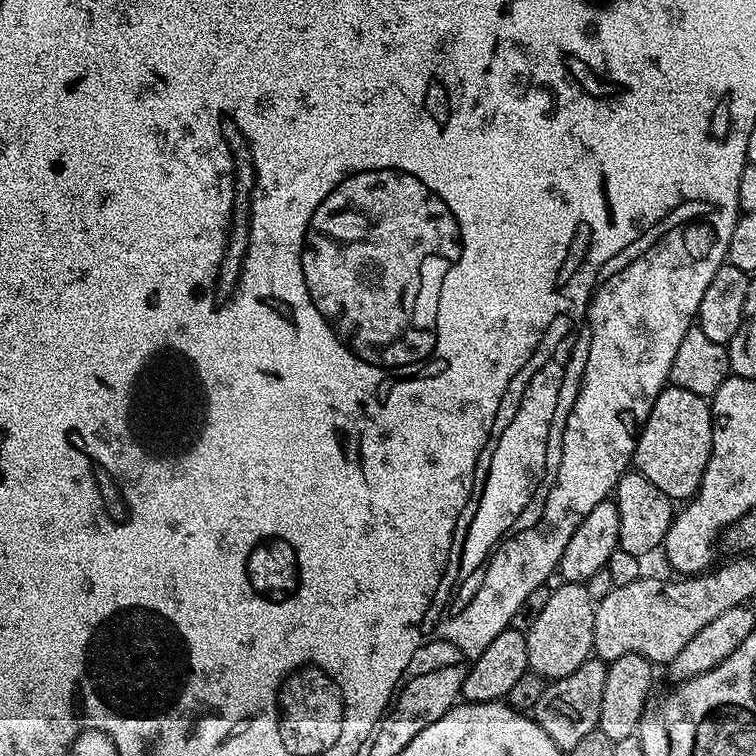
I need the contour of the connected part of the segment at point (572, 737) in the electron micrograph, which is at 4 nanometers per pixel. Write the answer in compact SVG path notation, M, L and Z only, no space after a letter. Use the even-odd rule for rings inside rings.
M590 658L574 670L574 674L566 674L566 678L558 678L545 683L542 698L538 698L534 709L534 718L550 738L562 749L571 750L578 745L586 734L599 729L602 714L602 690L606 687L608 664L599 658Z

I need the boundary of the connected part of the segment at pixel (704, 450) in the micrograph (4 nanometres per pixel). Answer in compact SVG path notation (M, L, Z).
M666 386L658 394L646 422L636 438L635 471L641 472L662 494L666 494L674 502L687 502L700 489L708 459L712 453L712 409L709 401L698 394L690 394L690 390L682 390Z

